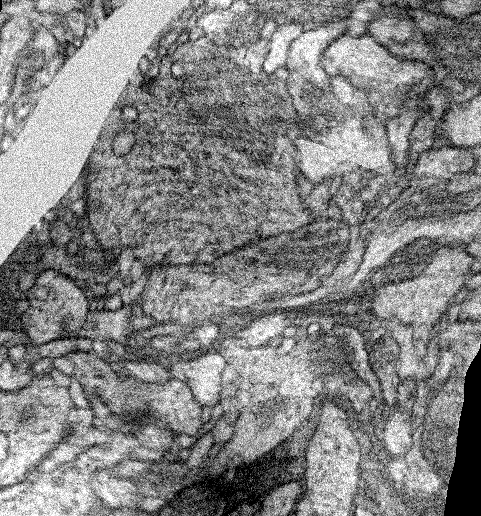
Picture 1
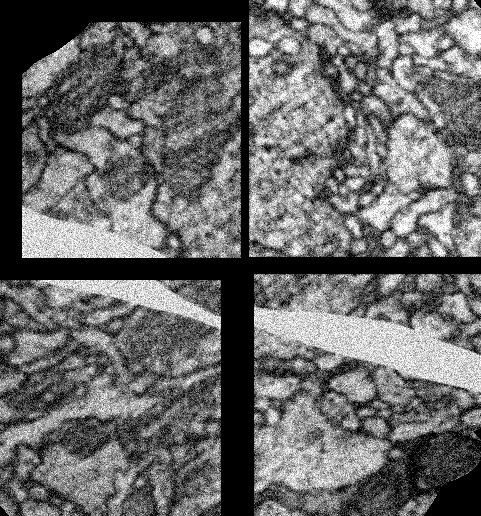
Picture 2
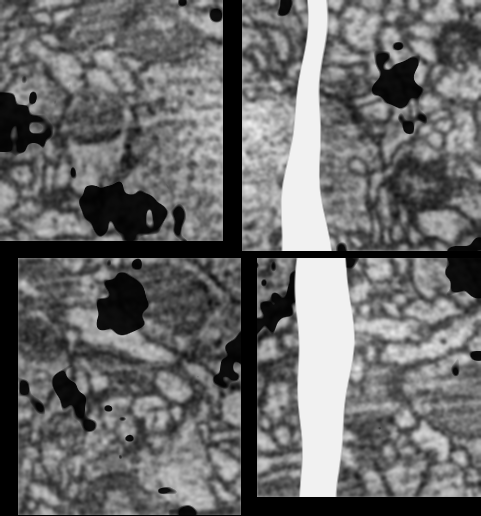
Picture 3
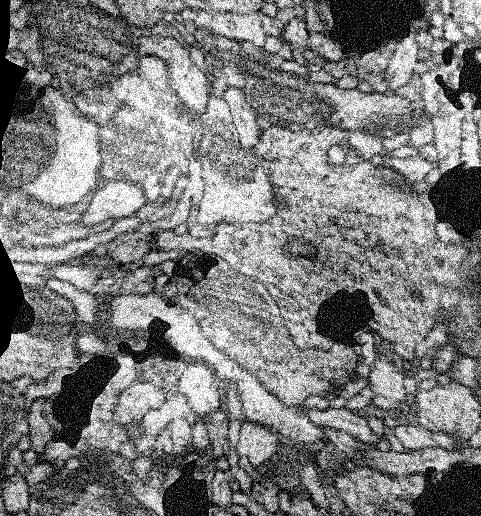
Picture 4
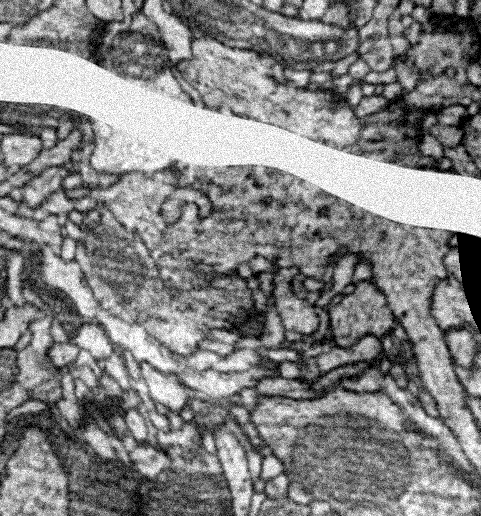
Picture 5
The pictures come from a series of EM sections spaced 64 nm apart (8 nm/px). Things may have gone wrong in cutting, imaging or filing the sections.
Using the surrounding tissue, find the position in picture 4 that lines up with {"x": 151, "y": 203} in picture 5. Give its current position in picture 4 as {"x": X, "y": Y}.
{"x": 263, "y": 246}

